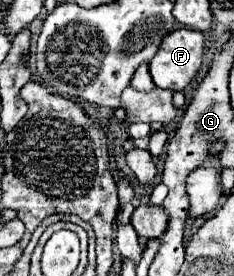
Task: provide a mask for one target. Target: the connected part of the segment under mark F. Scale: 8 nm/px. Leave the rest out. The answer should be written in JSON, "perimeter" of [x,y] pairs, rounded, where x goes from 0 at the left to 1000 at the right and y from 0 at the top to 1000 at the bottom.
{"perimeter":[[[774,101],[697,138],[671,203],[637,225],[637,261],[671,319],[739,333],[791,326],[859,246],[876,196],[876,123]]]}

